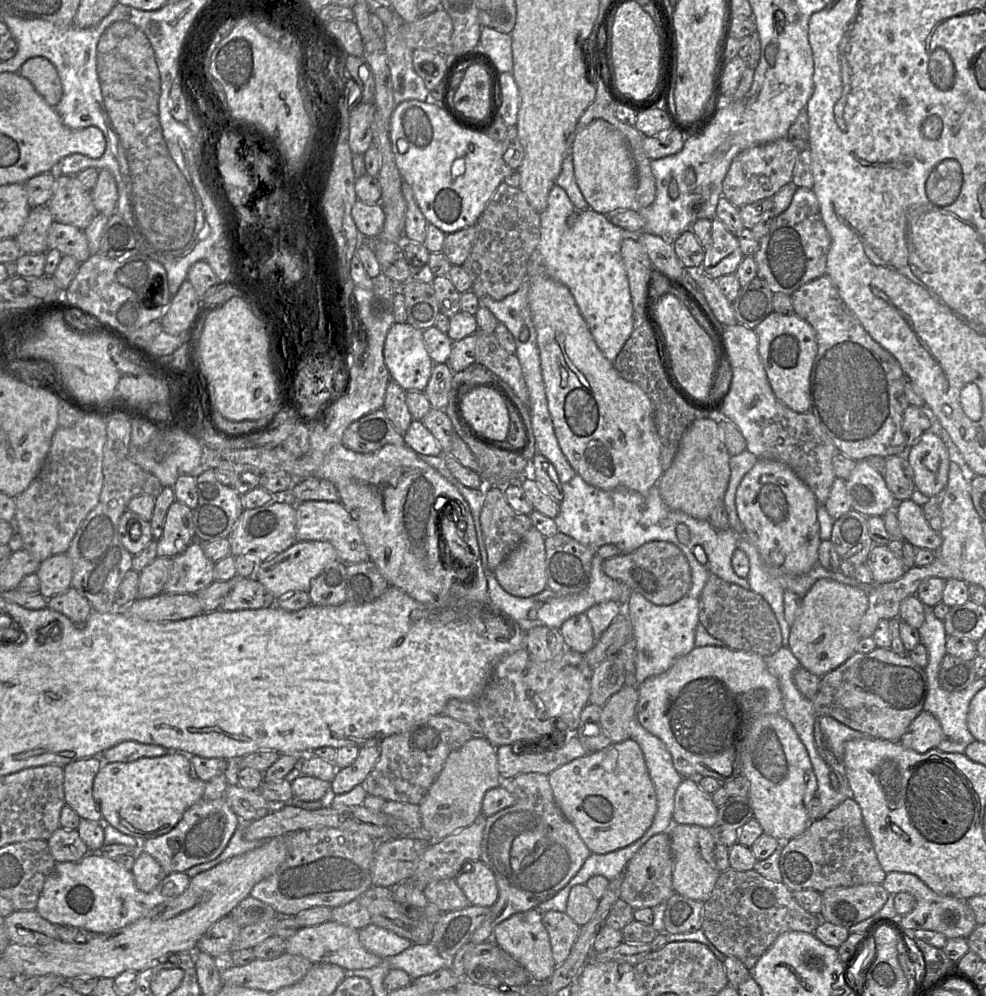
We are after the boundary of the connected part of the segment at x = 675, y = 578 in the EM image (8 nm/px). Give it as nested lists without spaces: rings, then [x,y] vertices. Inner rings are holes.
[[[651,541],[629,554],[605,559],[602,568],[610,578],[625,584],[632,592],[638,592],[648,601],[660,606],[678,602],[688,593],[692,583],[687,558],[677,546],[665,541]]]

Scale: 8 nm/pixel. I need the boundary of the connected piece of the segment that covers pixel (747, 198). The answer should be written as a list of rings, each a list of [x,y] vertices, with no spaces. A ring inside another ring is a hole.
[[[787,137],[742,151],[732,161],[723,181],[723,197],[738,208],[772,198],[782,187],[793,181],[793,170],[799,154],[800,151]]]

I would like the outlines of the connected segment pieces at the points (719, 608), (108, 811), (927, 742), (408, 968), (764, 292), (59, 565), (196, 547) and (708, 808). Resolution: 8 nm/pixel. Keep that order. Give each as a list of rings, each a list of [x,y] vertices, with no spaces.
[[[710,575],[699,598],[699,623],[728,648],[768,657],[779,651],[782,633],[768,602],[759,594]]]
[[[171,752],[159,757],[139,758],[129,763],[103,763],[93,782],[93,798],[102,815],[102,823],[108,823],[143,842],[169,833],[181,820],[184,812],[203,798],[205,788],[206,783],[195,775],[190,758]]]
[[[922,711],[899,742],[910,750],[925,753],[937,748],[942,739],[943,732],[939,721],[931,713]]]
[[[412,944],[403,952],[383,958],[390,969],[405,971],[411,979],[432,974],[448,965],[447,960],[440,956],[437,948],[431,944]]]
[[[758,277],[741,287],[732,303],[737,323],[754,330],[774,311],[773,295],[766,283]]]
[[[66,553],[56,554],[42,561],[36,574],[40,581],[39,593],[49,599],[71,587],[72,562]]]
[[[193,541],[182,553],[172,557],[162,593],[196,594],[215,581],[215,563],[205,555],[203,543]]]
[[[685,778],[675,794],[673,824],[691,824],[710,829],[717,821],[718,809],[712,796],[699,786],[698,781]]]

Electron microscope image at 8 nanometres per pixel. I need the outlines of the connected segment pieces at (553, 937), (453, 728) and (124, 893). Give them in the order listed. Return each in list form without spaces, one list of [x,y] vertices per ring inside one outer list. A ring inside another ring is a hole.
[[[553,910],[542,914],[542,922],[548,932],[552,956],[557,967],[570,955],[580,926],[566,912]]]
[[[444,714],[427,717],[407,730],[385,737],[379,741],[380,756],[363,785],[369,795],[385,800],[419,804],[440,774],[448,755],[472,738],[469,724]]]
[[[88,853],[76,862],[55,864],[46,878],[35,910],[55,925],[73,926],[95,934],[109,933],[146,916],[155,907],[181,895],[191,878],[185,872],[166,877],[151,892],[140,891],[131,871],[115,860]]]

